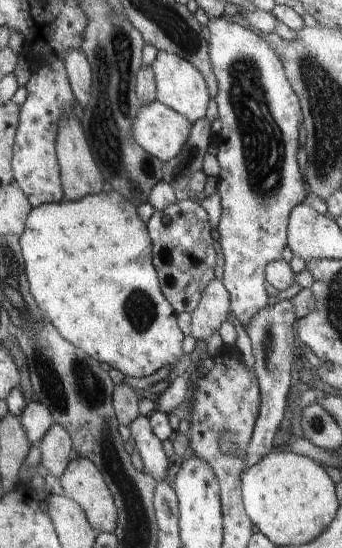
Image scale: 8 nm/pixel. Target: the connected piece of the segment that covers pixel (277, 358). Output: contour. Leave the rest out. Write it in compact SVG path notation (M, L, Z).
M281 300L275 305L267 305L259 310L246 329L251 340L255 358L254 373L257 376L261 405L257 415L255 429L246 449L246 457L242 459L244 471L261 461L262 457L273 451L273 437L282 425L285 406L288 403L288 393L291 387L291 365L295 353L295 331L293 325L299 318L295 313L291 300Z

